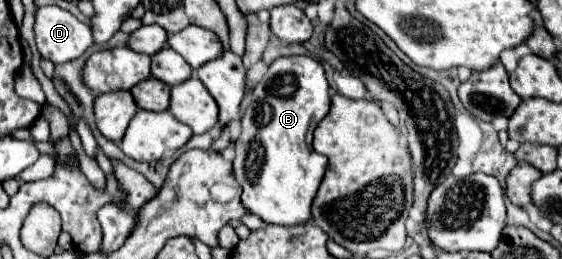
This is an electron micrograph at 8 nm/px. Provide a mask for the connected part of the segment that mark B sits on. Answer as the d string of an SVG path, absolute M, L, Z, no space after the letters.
M285 56L277 58L257 88L251 94L251 102L241 118L241 136L235 142L235 180L241 184L243 194L243 206L261 220L269 224L281 224L281 226L293 226L301 224L303 220L311 218L311 200L315 198L315 192L321 184L321 178L327 168L327 158L317 154L311 146L313 130L319 120L325 118L331 106L329 96L329 84L325 78L323 64L311 56Z

